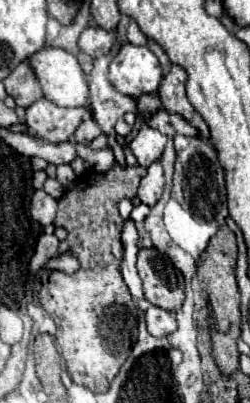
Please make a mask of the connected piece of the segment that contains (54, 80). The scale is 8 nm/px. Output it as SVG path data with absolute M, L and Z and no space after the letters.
M45 47L31 55L31 65L45 99L61 107L91 107L87 77L75 55Z

